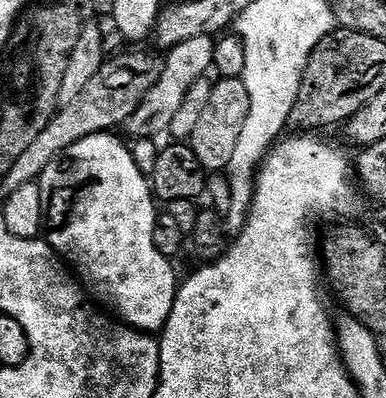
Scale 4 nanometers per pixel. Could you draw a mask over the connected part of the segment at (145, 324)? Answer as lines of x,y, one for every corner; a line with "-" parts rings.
103,133
82,137
61,152
58,161
48,162
38,178
43,230
47,243
56,250
57,256
62,257
75,278
93,296
96,294
105,303
105,308
113,307
120,314
117,316
137,331
160,333
174,309
178,278
172,268
173,260
158,253
158,245
154,245
158,210
149,176
139,171
131,150
114,135

